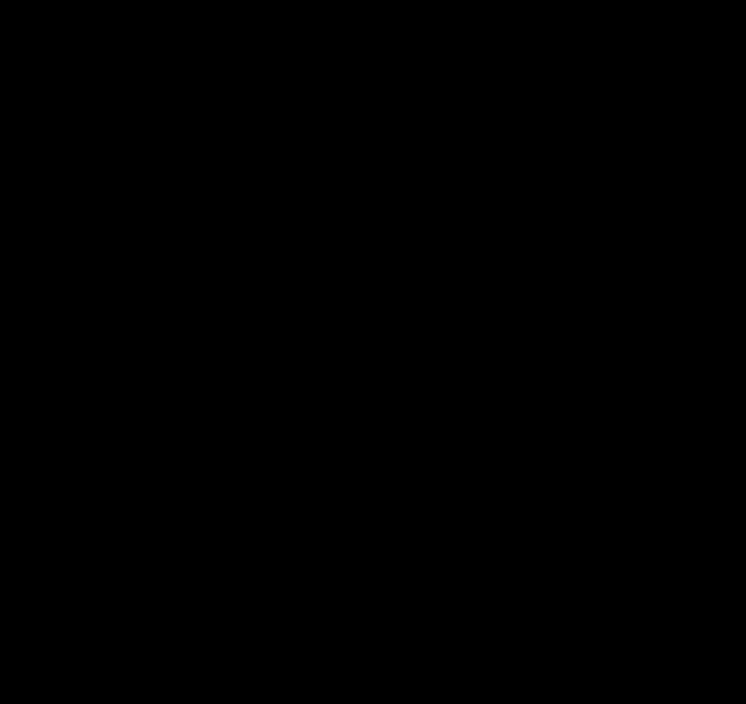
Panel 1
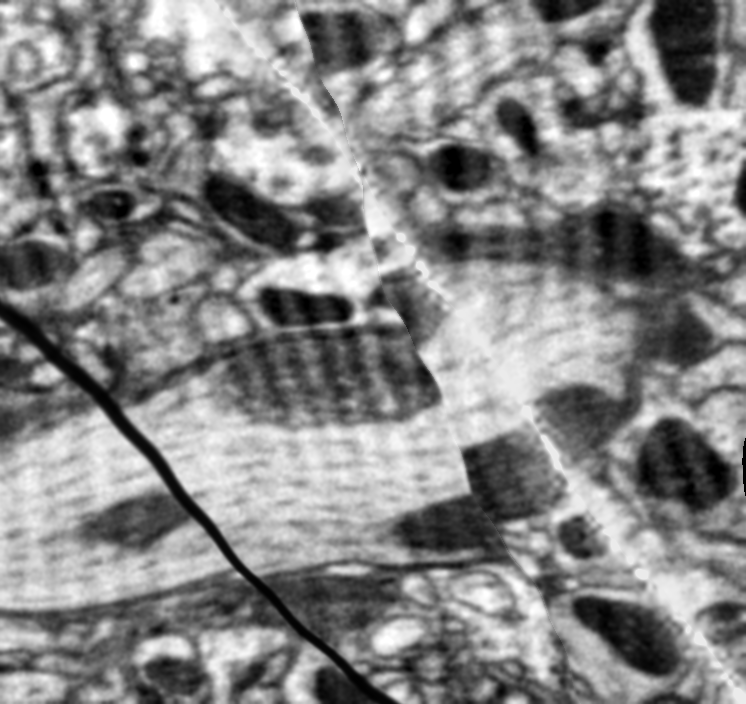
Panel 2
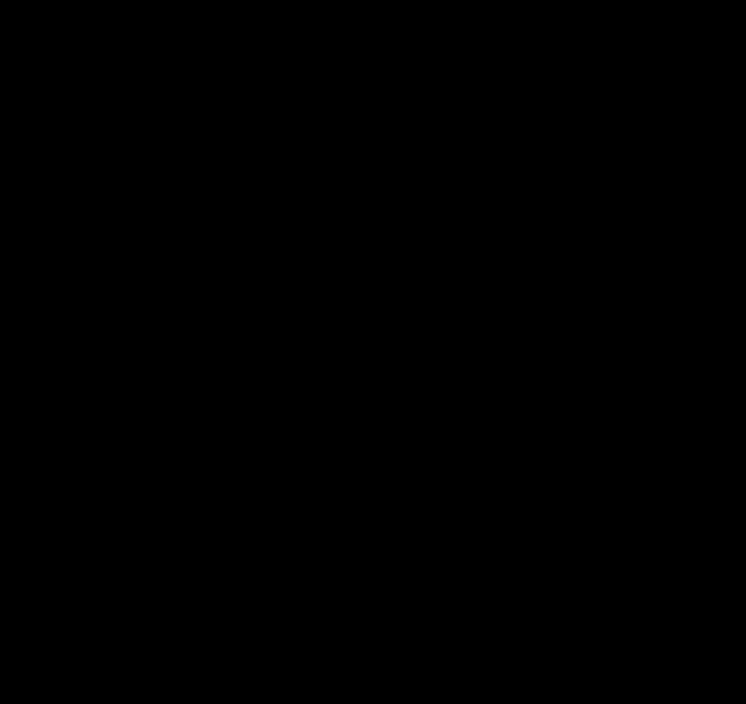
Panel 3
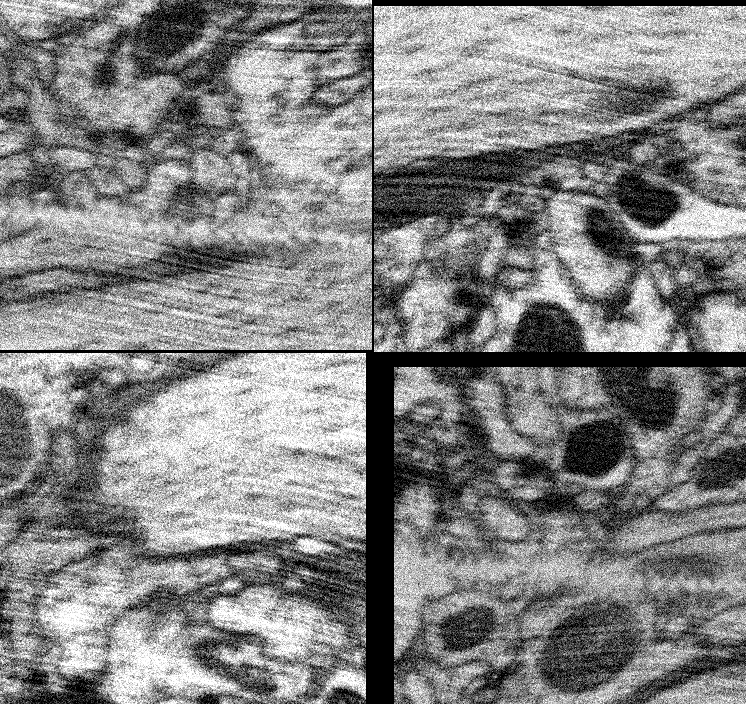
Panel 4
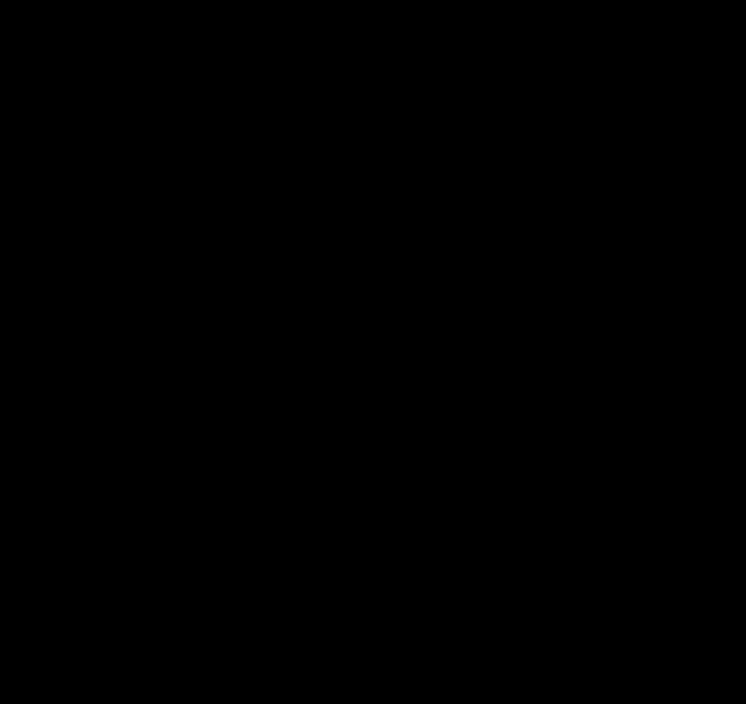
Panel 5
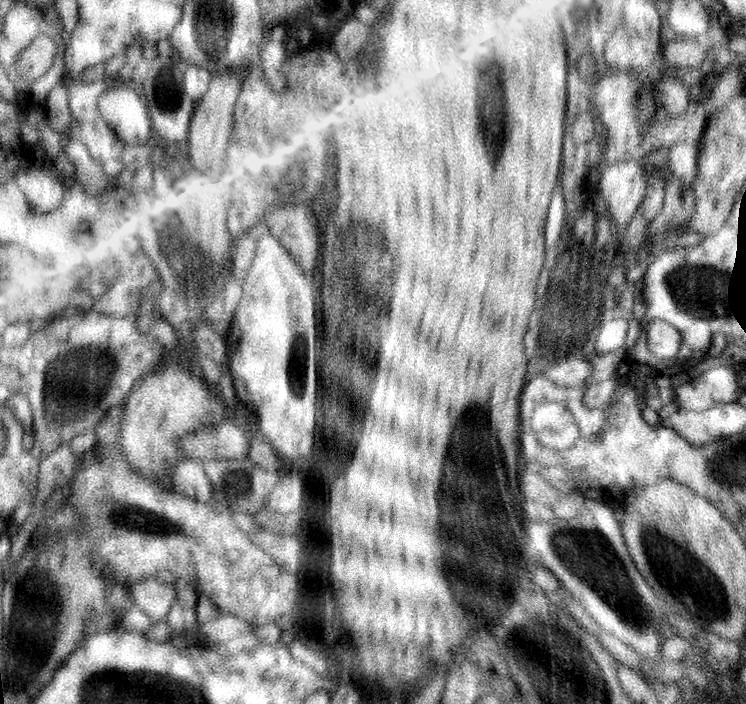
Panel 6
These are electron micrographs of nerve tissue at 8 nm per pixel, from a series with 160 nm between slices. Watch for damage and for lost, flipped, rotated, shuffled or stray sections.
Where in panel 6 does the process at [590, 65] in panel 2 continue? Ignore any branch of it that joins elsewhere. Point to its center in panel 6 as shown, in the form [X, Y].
[153, 598]

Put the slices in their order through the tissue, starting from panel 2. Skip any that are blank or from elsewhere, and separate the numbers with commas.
2, 6, 4

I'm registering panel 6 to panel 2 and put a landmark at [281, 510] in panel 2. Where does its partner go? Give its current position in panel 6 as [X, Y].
[488, 252]

